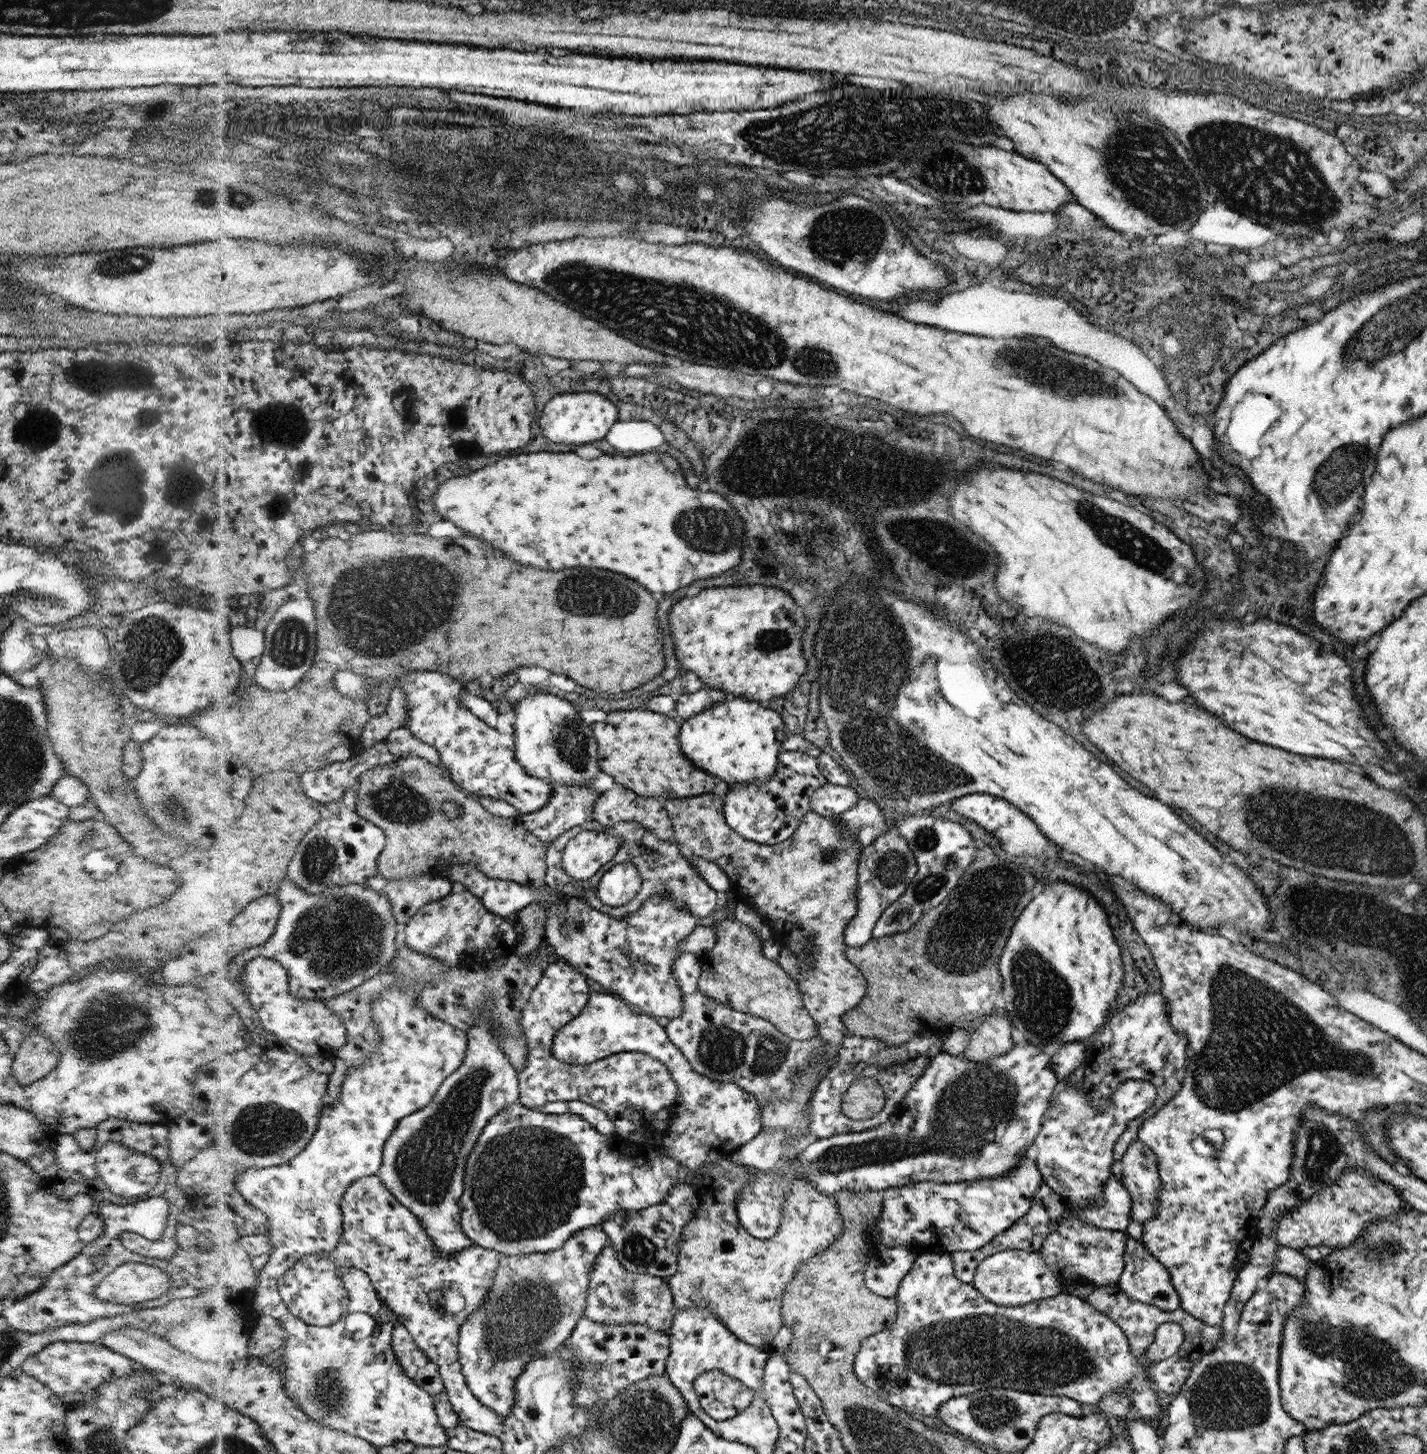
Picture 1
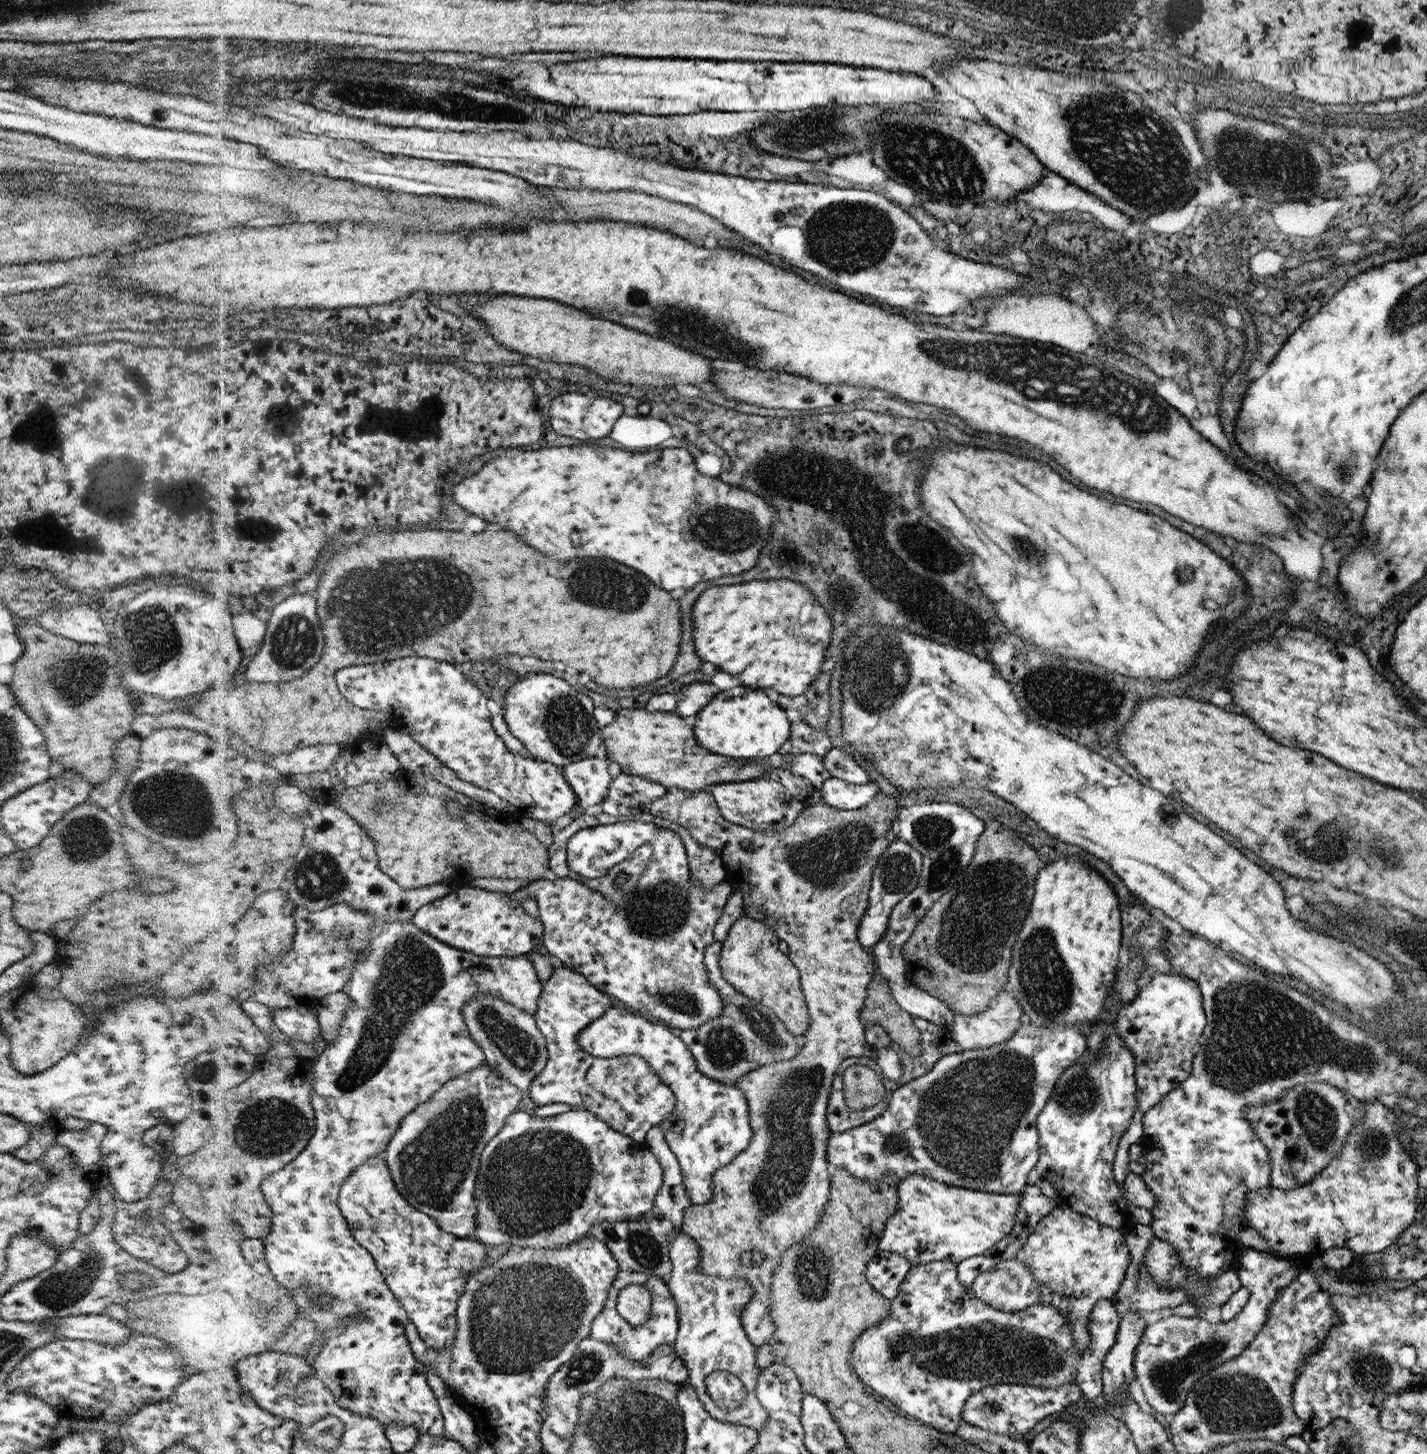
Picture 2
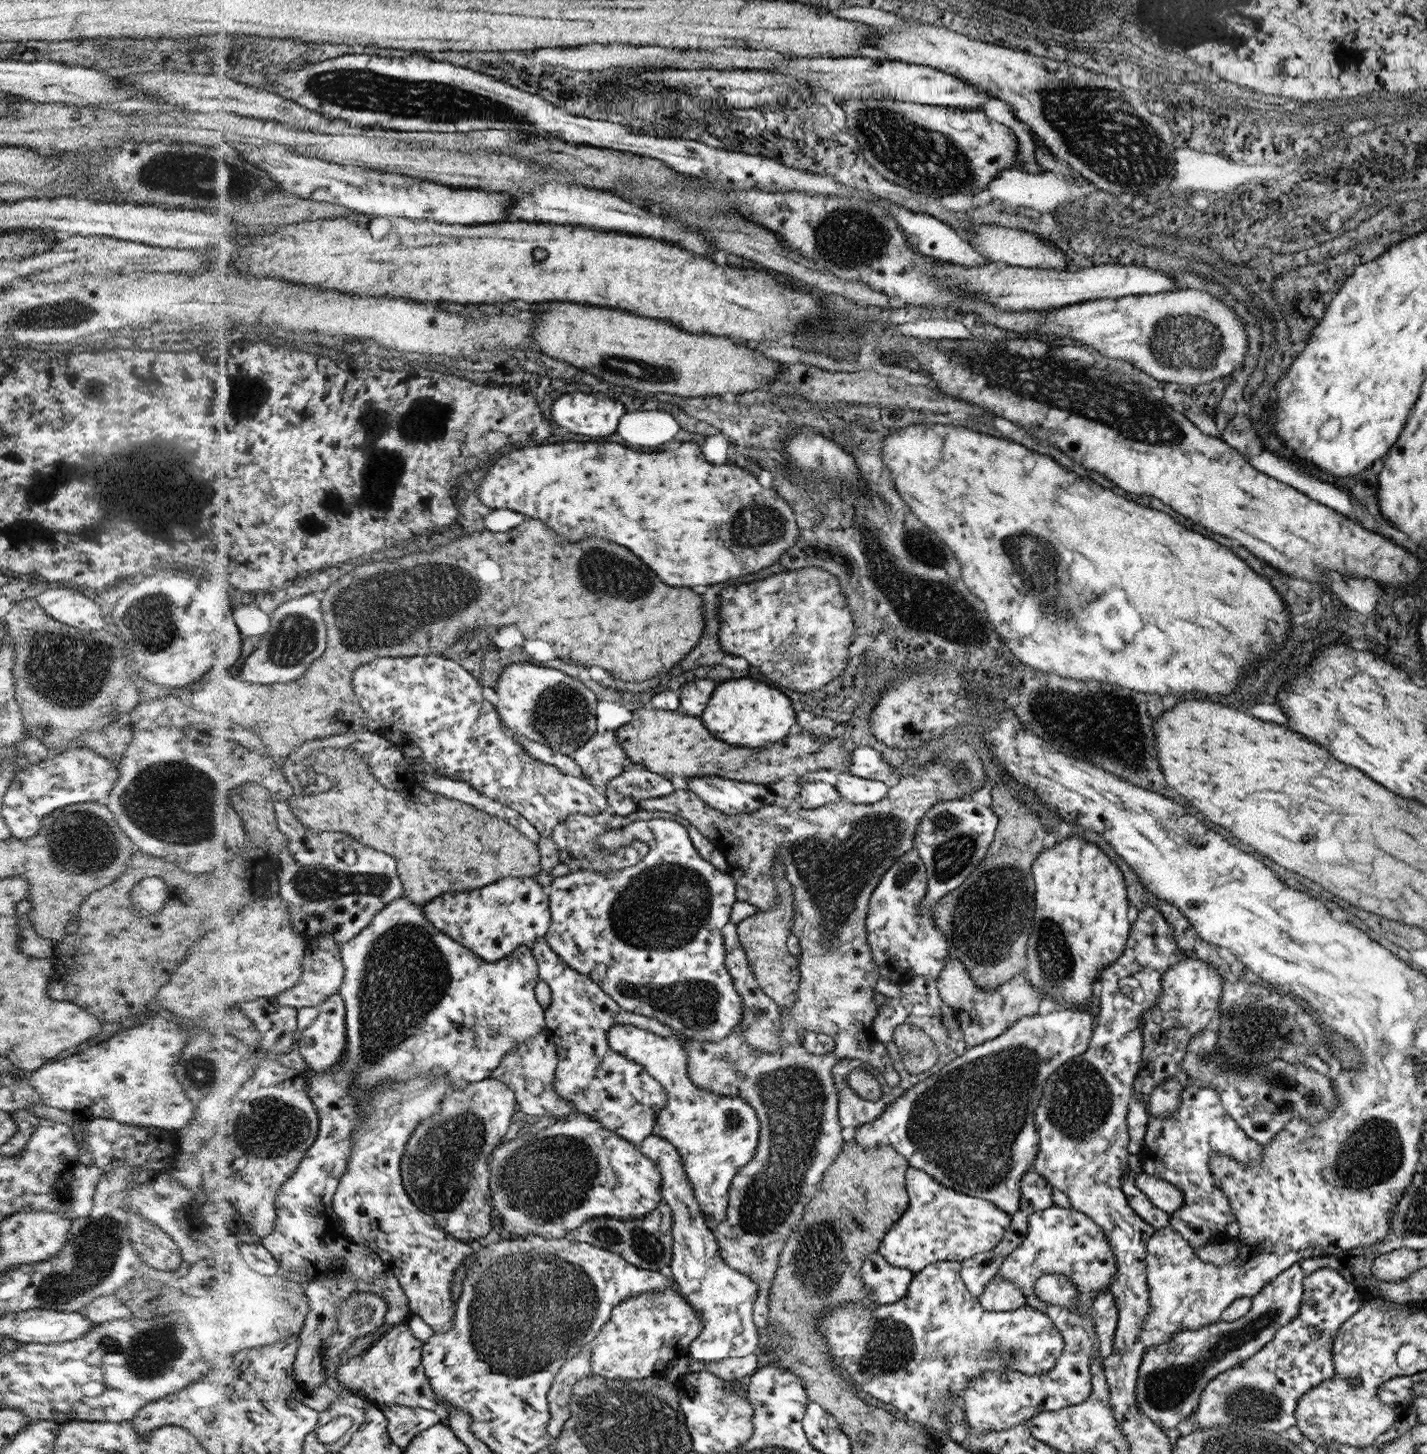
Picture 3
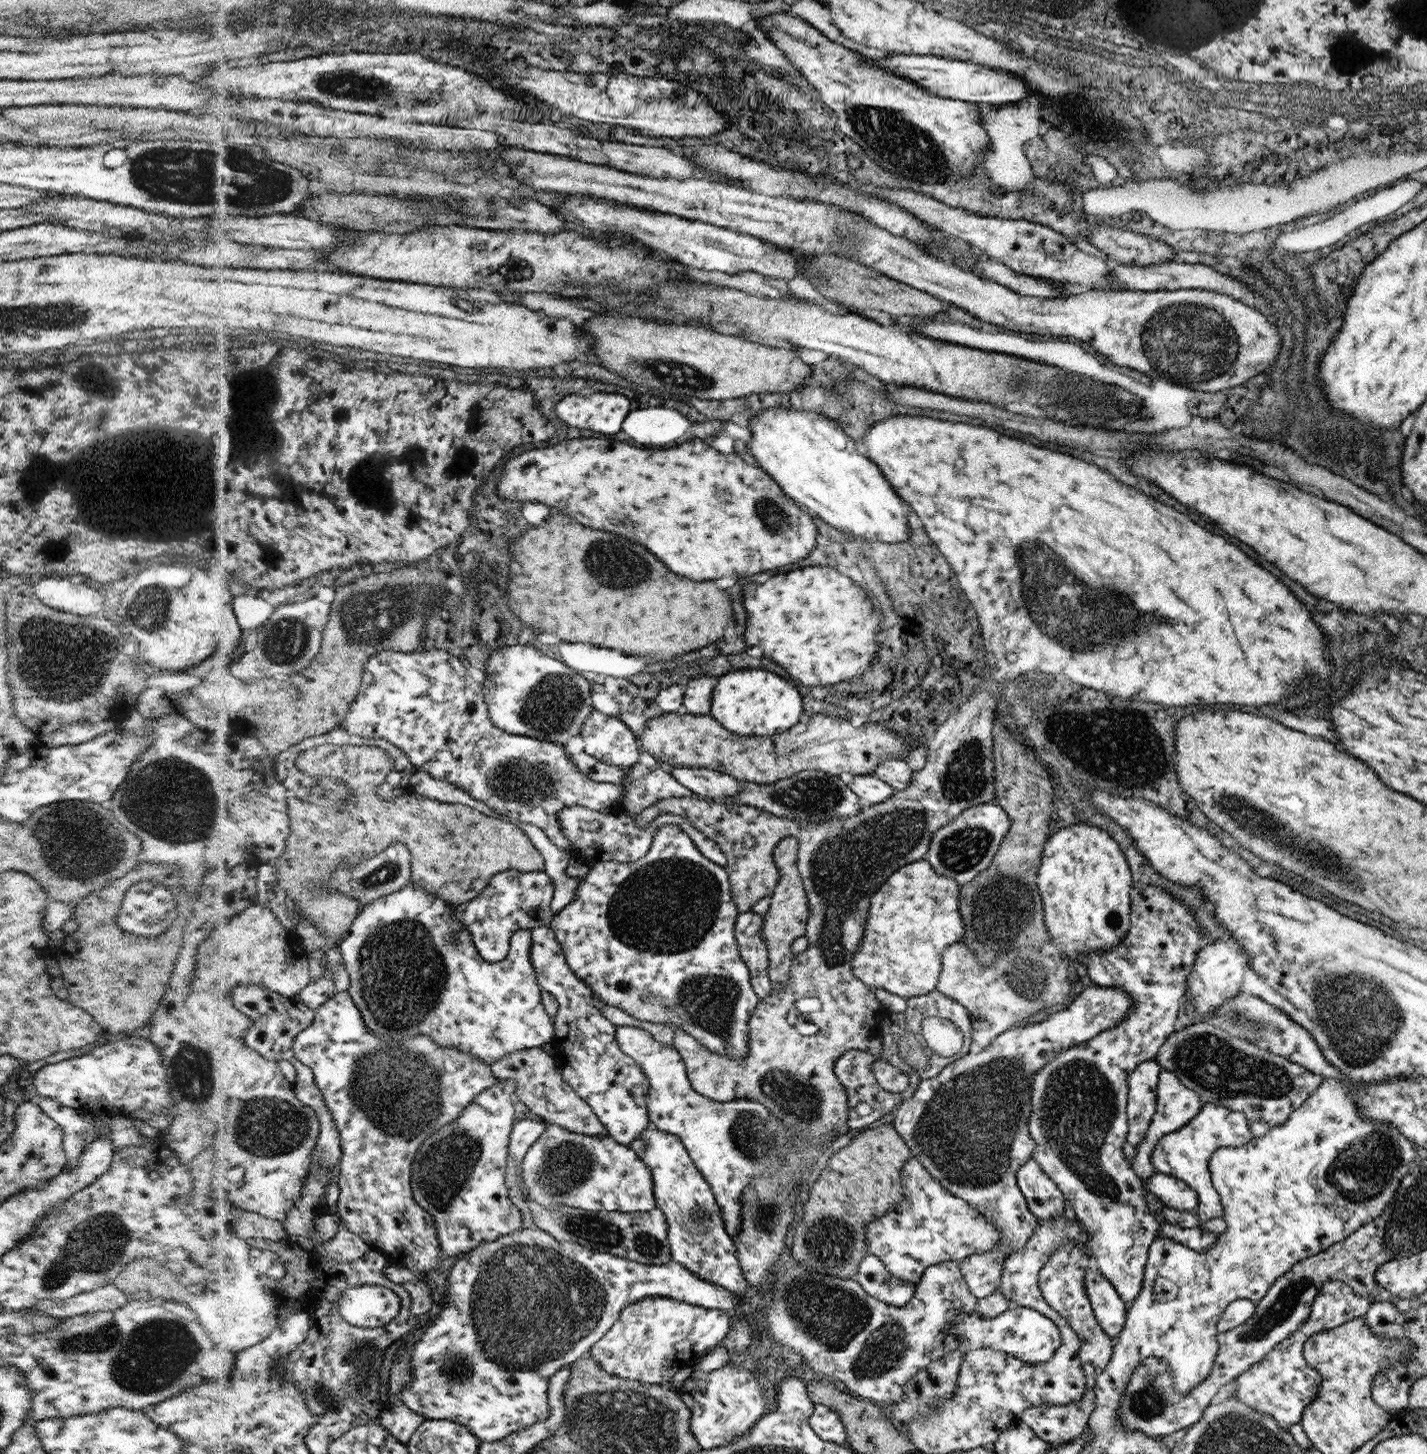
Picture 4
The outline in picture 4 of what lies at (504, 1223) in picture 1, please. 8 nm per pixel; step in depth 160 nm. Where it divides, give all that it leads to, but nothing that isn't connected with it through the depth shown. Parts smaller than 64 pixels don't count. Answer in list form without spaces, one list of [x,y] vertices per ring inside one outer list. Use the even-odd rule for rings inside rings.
[[[545,1124],[546,1130],[532,1142],[519,1164],[519,1190],[523,1188],[529,1201],[551,1212],[565,1207],[589,1212],[647,1212],[655,1207],[650,1168],[633,1149],[607,1135],[587,1135]]]

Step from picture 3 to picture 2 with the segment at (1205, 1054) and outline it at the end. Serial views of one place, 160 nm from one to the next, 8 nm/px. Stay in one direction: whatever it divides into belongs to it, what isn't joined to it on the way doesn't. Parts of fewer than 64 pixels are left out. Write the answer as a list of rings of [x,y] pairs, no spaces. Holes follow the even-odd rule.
[[[1303,1082],[1287,1088],[1282,1098],[1244,1106],[1244,1117],[1271,1156],[1270,1184],[1279,1191],[1295,1189],[1317,1177],[1342,1150],[1348,1134],[1360,1120],[1361,1108],[1353,1108],[1343,1092],[1326,1082]]]

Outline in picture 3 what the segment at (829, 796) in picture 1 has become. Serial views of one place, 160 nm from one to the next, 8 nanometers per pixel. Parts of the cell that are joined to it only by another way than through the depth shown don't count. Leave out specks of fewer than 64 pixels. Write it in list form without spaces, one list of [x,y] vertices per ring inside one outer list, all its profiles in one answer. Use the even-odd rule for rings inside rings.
[[[832,768],[828,770],[836,777],[834,787],[845,802],[869,804],[881,800],[888,793],[888,787],[877,780],[857,778],[848,772],[841,773]]]

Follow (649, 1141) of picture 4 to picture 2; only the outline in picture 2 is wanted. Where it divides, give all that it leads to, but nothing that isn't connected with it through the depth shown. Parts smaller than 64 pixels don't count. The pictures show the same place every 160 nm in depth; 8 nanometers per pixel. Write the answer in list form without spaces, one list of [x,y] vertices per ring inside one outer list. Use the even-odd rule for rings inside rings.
[[[683,1232],[670,1244],[669,1257],[673,1267],[666,1284],[670,1287],[674,1304],[678,1308],[677,1338],[672,1342],[674,1352],[686,1370],[685,1381],[694,1388],[703,1410],[711,1418],[748,1426],[757,1432],[766,1422],[768,1414],[754,1395],[754,1388],[760,1378],[760,1369],[755,1366],[756,1346],[746,1336],[741,1321],[743,1308],[753,1298],[752,1288],[741,1278],[719,1278],[701,1274],[698,1272],[698,1256],[698,1245]],[[713,1371],[729,1372],[743,1383],[748,1394],[742,1406],[727,1410],[710,1399],[709,1392],[706,1392],[705,1378]]]

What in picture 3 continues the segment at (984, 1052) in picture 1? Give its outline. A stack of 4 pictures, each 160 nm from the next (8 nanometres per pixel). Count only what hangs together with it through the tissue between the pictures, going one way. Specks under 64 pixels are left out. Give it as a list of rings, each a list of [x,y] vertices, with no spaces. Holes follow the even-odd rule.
[[[954,958],[946,959],[935,986],[942,1003],[954,1012],[967,1048],[993,1040],[1023,1016],[1035,1016],[1039,1012],[1039,991],[1031,987],[1024,976],[1020,975],[1019,980],[1017,977],[1010,978],[991,992],[983,991],[970,979],[966,968]]]

